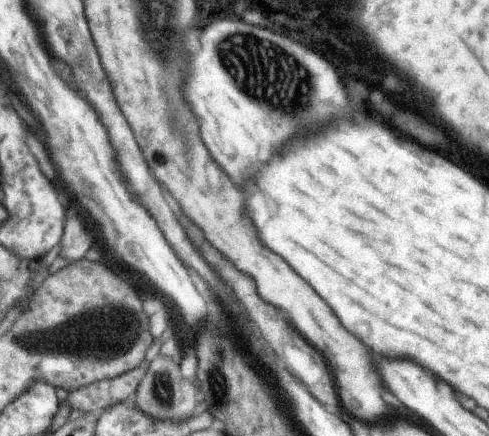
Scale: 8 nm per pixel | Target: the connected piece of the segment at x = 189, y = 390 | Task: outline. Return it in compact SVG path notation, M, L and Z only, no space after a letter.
M156 354L136 388L133 401L146 415L158 419L183 420L193 415L200 400L199 395L198 385L194 385L180 374L175 357Z

